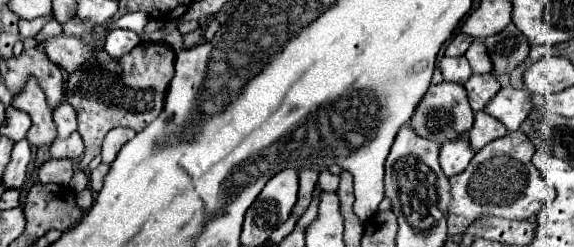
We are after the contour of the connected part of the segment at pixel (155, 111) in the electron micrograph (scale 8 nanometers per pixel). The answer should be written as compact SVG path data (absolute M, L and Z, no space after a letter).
M153 43L147 47L137 45L129 55L115 61L105 53L97 53L95 57L97 59L89 61L83 69L71 73L67 81L67 101L79 115L77 131L85 141L85 153L81 159L83 171L87 171L91 159L101 153L103 137L111 129L131 127L135 131L143 131L159 117L163 111L167 87L175 73L175 51L165 43Z

